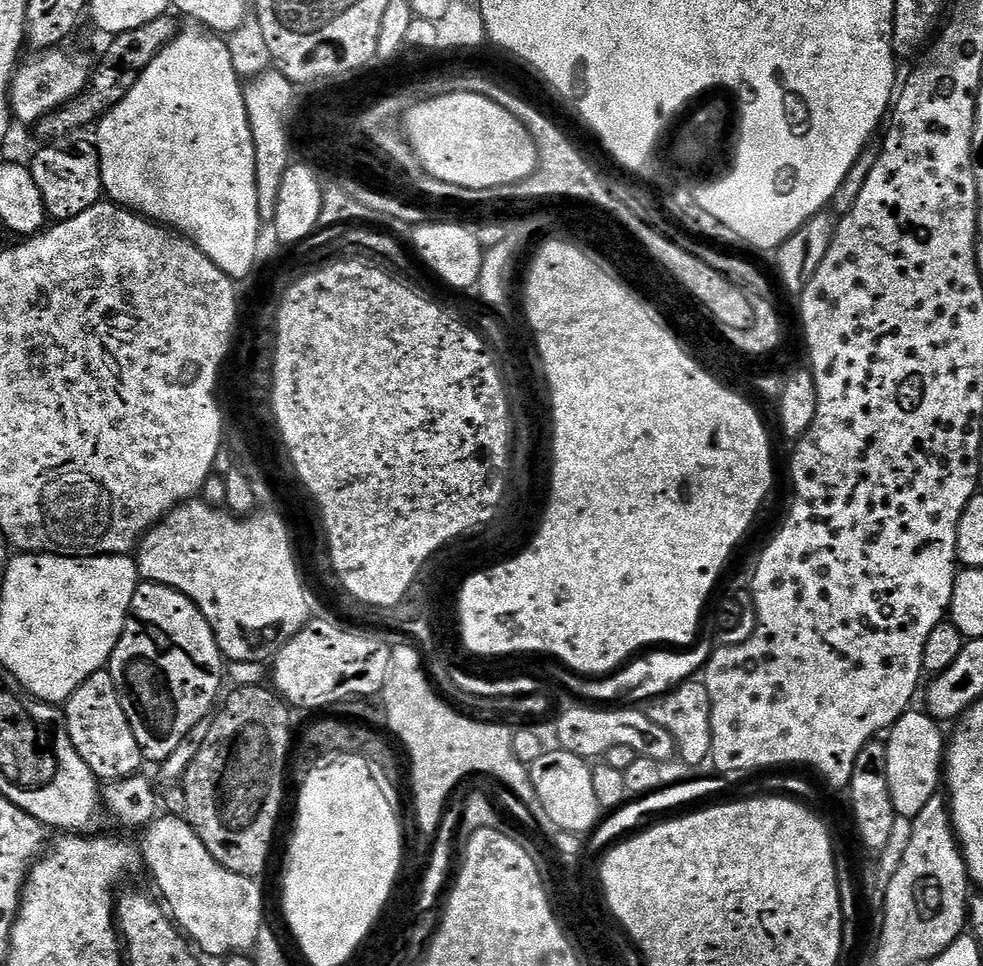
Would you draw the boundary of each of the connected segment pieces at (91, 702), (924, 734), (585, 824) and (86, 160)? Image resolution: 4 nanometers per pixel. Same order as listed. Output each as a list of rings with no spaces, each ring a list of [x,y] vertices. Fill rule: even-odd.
[[[107,670],[86,678],[86,682],[82,682],[68,703],[63,705],[62,711],[70,742],[74,742],[74,750],[82,754],[82,762],[90,766],[97,781],[125,780],[127,776],[137,775],[143,769],[140,767],[145,767],[146,761],[138,746],[138,738],[134,738],[130,722],[126,722],[126,710],[122,710],[118,686],[114,686],[114,678]]]
[[[909,710],[899,716],[886,736],[886,775],[890,798],[897,816],[914,817],[922,814],[926,802],[938,795],[942,784],[942,769],[946,764],[946,732],[927,711]]]
[[[561,748],[544,752],[538,762],[527,765],[527,770],[538,802],[542,802],[546,814],[550,814],[550,822],[554,822],[557,830],[588,834],[601,823],[602,809],[598,794],[594,794],[593,765],[587,759]]]
[[[91,139],[80,140],[77,144],[68,143],[72,142],[49,143],[44,146],[48,148],[38,149],[36,157],[30,161],[34,182],[38,182],[38,190],[42,190],[42,202],[46,206],[49,217],[56,222],[69,220],[90,210],[90,206],[101,203],[102,197],[105,195],[102,170],[100,169],[100,151],[96,148],[95,143]]]

